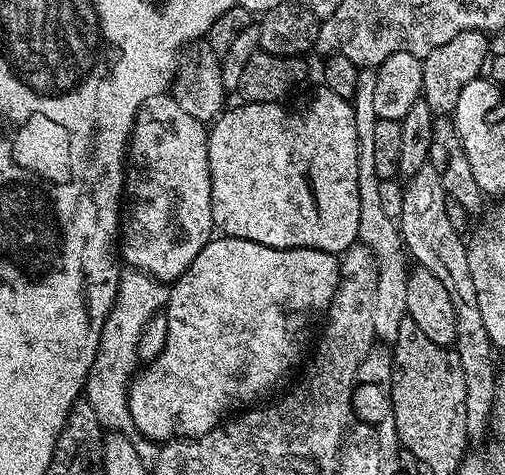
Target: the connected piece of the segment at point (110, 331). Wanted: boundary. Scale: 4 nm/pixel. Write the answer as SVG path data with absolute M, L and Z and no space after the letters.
M122 268L115 303L103 323L97 354L91 363L83 390L84 400L91 403L91 411L95 411L99 423L106 430L125 435L133 429L133 420L129 414L129 382L133 380L139 365L139 335L150 319L169 305L169 291L170 286L166 282L156 281L150 273Z

